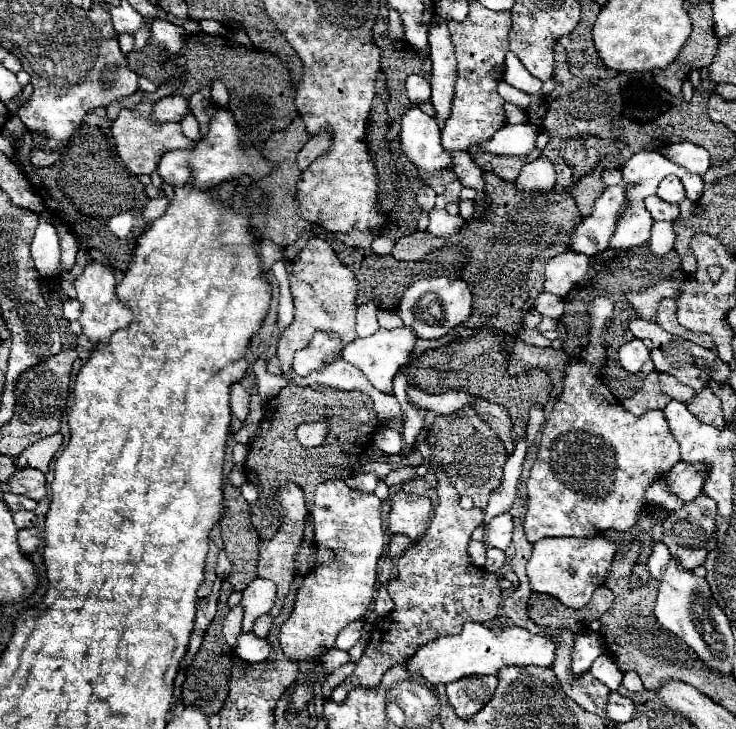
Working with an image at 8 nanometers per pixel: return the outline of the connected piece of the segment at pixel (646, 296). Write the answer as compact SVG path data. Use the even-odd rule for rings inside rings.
M678 269L678 271L672 273L672 277L668 277L666 281L652 283L652 285L650 285L648 289L644 289L642 293L626 291L626 293L624 293L624 299L626 299L626 303L634 309L634 313L636 313L638 319L656 323L656 315L658 315L660 301L666 299L666 297L676 299L676 297L682 293L682 287L684 287L686 277L688 277L688 275L686 275L682 269Z

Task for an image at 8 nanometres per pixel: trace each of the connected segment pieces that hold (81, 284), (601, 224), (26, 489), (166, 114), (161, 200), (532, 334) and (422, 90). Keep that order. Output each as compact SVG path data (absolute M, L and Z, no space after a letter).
M90 261L82 275L74 281L74 287L78 291L78 301L82 303L82 315L80 315L80 323L82 323L82 333L92 341L92 343L108 343L110 335L118 329L124 329L126 325L130 325L132 319L132 311L128 305L124 305L118 297L116 297L116 275L114 269L100 263L100 261Z
M622 181L620 185L608 187L602 193L602 197L596 201L594 211L574 227L574 235L568 245L570 251L596 255L608 247L620 211L624 211L628 201L626 191L628 191L628 183Z
M16 469L16 473L8 481L8 489L12 493L40 501L46 497L46 477L34 469Z
M170 95L153 107L151 118L156 123L176 122L180 123L190 113L190 103L186 97Z
M162 191L162 193L160 193L160 197L150 199L150 201L148 201L148 205L144 207L144 221L146 221L146 223L150 223L150 221L154 221L154 219L162 217L162 215L164 215L164 211L166 211L166 207L168 207L168 197L166 197L166 195L164 195L164 191Z
M522 327L518 332L518 337L525 341L529 345L534 345L537 347L545 348L551 346L551 341L545 338L538 330L536 329L524 329Z
M410 75L406 79L406 91L408 91L408 99L412 103L430 101L430 81L424 79L422 75Z

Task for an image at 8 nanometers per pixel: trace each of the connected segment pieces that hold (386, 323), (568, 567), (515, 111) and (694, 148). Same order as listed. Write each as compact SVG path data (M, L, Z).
M380 309L377 314L377 320L380 328L392 330L404 326L403 321L398 317L398 314L392 310Z
M604 535L596 537L570 537L570 539L558 539L558 537L548 537L538 543L534 543L532 557L528 561L528 579L530 585L536 593L546 593L556 597L562 605L570 609L580 609L584 607L592 593L604 585L610 563L618 551L618 545Z
M506 103L504 105L506 109L506 119L508 123L526 123L526 111L514 103Z
M694 143L668 145L660 153L666 155L670 161L682 165L690 173L696 173L696 175L704 175L706 169L710 167L710 155L708 155L708 151L704 147L700 147L700 145L694 145Z

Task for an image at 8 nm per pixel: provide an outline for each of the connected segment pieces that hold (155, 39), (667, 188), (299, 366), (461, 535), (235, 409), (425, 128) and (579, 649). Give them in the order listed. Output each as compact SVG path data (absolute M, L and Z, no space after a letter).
M152 19L152 39L150 45L164 47L170 55L176 55L182 47L182 35L184 29L172 21L166 19Z
M668 175L668 177L664 177L664 179L658 183L656 195L658 195L660 199L668 201L668 203L682 203L682 199L686 197L680 179L674 177L674 175Z
M316 333L312 343L306 349L300 349L294 353L292 369L304 377L314 369L324 367L324 359L328 355L332 355L334 351L338 351L338 347L342 347L342 341L338 341L338 337L330 337L326 333Z
M432 469L436 477L438 507L426 533L416 539L398 561L398 577L388 583L388 593L394 601L394 609L374 623L372 639L356 663L354 675L332 691L332 699L342 703L352 687L376 687L382 675L396 663L408 661L419 647L438 637L457 635L464 623L488 623L496 617L502 603L500 575L490 575L484 569L468 563L467 546L471 534L483 522L483 509L465 510L460 507L460 495L450 485L444 469Z
M232 385L232 413L234 417L244 423L248 417L248 409L250 409L250 393L242 387L242 385Z
M410 109L404 113L400 139L402 151L418 169L436 173L450 165L450 155L440 145L440 127L434 117L424 111Z
M588 631L588 635L578 633L574 639L574 653L572 653L572 671L576 675L582 675L590 669L592 661L606 653L606 645L602 641L602 637L594 631Z

